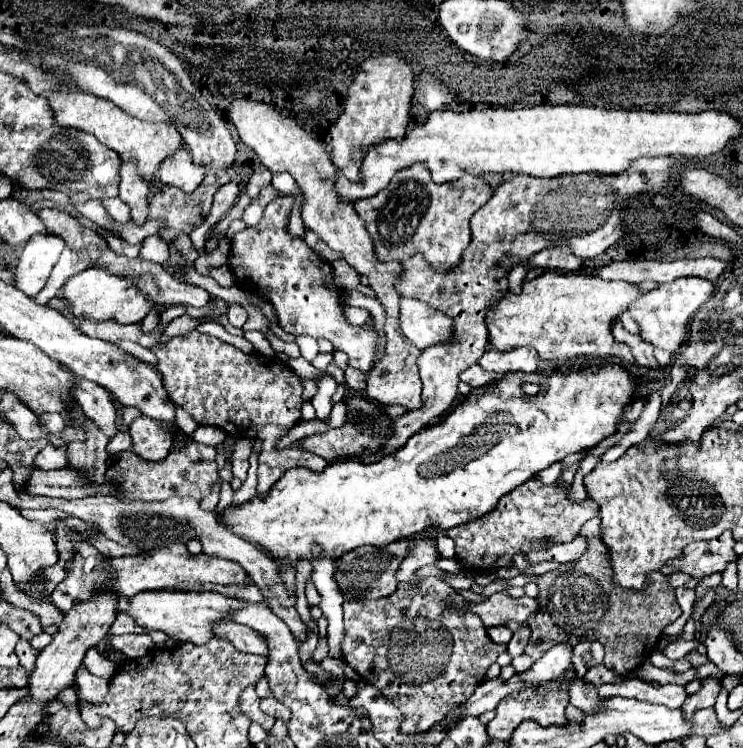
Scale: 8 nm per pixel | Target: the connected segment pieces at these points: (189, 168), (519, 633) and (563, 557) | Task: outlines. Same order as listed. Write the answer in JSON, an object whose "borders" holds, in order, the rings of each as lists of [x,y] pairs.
{"borders":[[[[168,158],[158,168],[158,178],[164,184],[182,188],[184,192],[194,192],[204,180],[206,166],[196,164],[192,158]]],[[[528,628],[516,630],[514,636],[512,636],[512,640],[508,642],[508,654],[510,654],[510,658],[520,656],[520,654],[526,650],[528,640],[530,640],[530,630],[528,630]]],[[[576,536],[568,544],[556,544],[554,548],[548,548],[544,552],[528,552],[530,562],[544,562],[544,560],[556,560],[556,562],[574,562],[580,560],[580,556],[588,548],[588,538],[586,536]]]]}

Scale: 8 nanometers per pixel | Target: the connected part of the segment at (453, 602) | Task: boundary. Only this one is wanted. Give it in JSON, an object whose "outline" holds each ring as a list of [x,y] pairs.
{"outline":[[[434,576],[422,580],[422,582],[420,582],[418,586],[414,586],[414,588],[408,588],[408,584],[398,584],[396,592],[390,594],[390,596],[386,596],[386,598],[378,598],[378,600],[344,600],[342,608],[344,608],[344,628],[346,628],[346,638],[344,638],[344,644],[342,644],[344,660],[346,660],[348,666],[352,666],[352,668],[360,674],[362,680],[374,684],[376,688],[380,688],[380,692],[382,692],[384,696],[390,696],[390,700],[394,700],[394,704],[398,704],[398,708],[400,708],[402,714],[404,714],[404,722],[402,722],[402,730],[404,730],[404,732],[426,732],[426,730],[430,730],[430,728],[442,718],[442,708],[444,708],[444,704],[448,704],[448,702],[452,702],[452,704],[456,704],[456,702],[466,702],[466,700],[472,696],[474,688],[482,682],[482,678],[484,678],[488,666],[490,666],[492,662],[496,662],[496,658],[498,658],[500,652],[506,650],[506,644],[494,644],[494,642],[490,640],[488,628],[482,624],[480,616],[474,614],[474,612],[468,608],[468,600],[466,600],[464,596],[460,596],[458,592],[454,592],[454,588],[450,588],[446,582],[442,582],[440,578],[434,578]]]}

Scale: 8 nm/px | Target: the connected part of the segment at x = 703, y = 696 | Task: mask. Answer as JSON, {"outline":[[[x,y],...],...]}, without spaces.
{"outline":[[[706,678],[704,684],[702,684],[702,688],[684,702],[684,706],[682,706],[682,716],[684,716],[686,720],[692,720],[694,714],[696,714],[700,708],[714,708],[718,690],[720,690],[718,678]]]}

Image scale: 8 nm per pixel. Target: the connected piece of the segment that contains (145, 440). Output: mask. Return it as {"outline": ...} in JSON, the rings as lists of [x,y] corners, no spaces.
{"outline":[[[140,416],[130,424],[130,436],[132,436],[132,450],[140,454],[144,460],[162,460],[172,450],[176,438],[168,430],[168,424],[162,420],[154,420],[150,416]]]}

